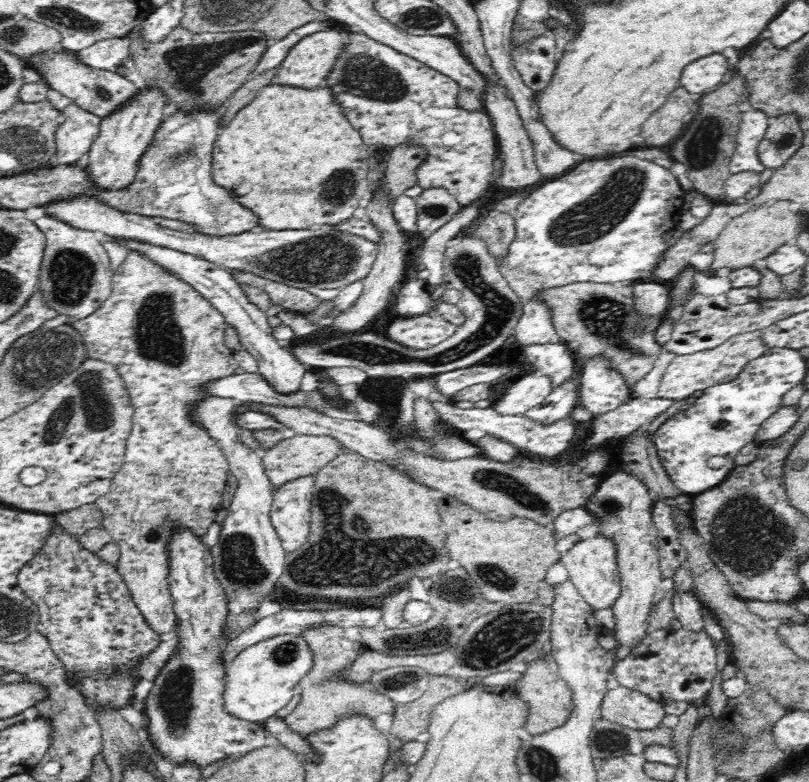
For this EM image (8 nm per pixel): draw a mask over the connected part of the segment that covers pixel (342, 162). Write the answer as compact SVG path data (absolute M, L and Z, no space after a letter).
M268 84L256 94L256 98L239 110L236 117L226 126L221 128L212 149L212 178L218 185L227 190L227 193L242 206L249 208L257 216L259 226L268 230L302 230L315 228L321 225L342 223L350 219L352 213L360 206L360 199L370 190L368 172L370 172L372 150L363 141L361 134L348 124L341 106L335 102L335 96L325 85L318 88L294 88L285 84Z

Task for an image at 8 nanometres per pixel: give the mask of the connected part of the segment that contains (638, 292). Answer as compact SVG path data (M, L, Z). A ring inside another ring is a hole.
M657 280L639 281L634 284L634 306L642 317L665 316L670 307L670 289Z

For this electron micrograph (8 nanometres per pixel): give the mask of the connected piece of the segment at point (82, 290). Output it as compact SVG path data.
M47 214L36 219L33 223L46 237L44 256L37 278L37 290L41 292L45 305L55 310L56 315L70 317L67 325L71 325L74 320L86 319L104 304L104 300L112 292L114 271L112 271L112 266L110 265L110 257L101 245L101 236L98 232L74 228L67 222L60 222Z

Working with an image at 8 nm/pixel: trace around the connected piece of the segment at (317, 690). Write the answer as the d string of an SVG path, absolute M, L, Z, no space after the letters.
M316 624L304 630L300 636L308 643L314 658L312 658L310 672L297 684L300 693L298 704L284 718L293 731L308 736L308 734L314 734L316 730L332 728L340 718L346 718L346 716L367 716L374 720L384 712L391 715L395 712L397 704L392 699L376 690L367 690L363 683L347 680L342 675L344 671L352 668L357 656L360 656L364 650L368 650L361 640L360 628Z

